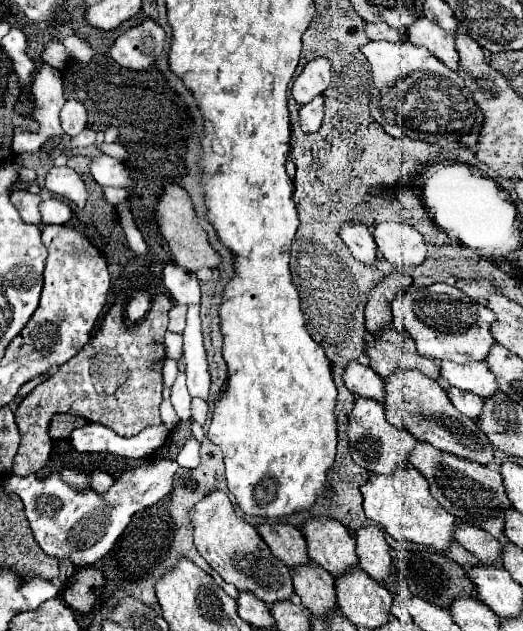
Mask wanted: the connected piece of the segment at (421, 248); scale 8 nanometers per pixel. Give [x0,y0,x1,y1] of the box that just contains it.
[372,223,426,267]

